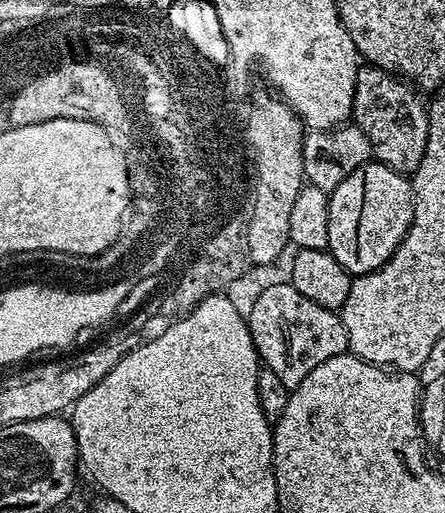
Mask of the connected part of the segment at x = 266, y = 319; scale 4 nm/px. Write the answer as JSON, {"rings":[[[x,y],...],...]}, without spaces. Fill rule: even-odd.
{"rings":[[[290,283],[266,286],[246,309],[246,320],[263,368],[274,371],[289,391],[296,389],[326,359],[349,352],[343,316],[337,310],[314,303],[314,299],[306,299]]]}

